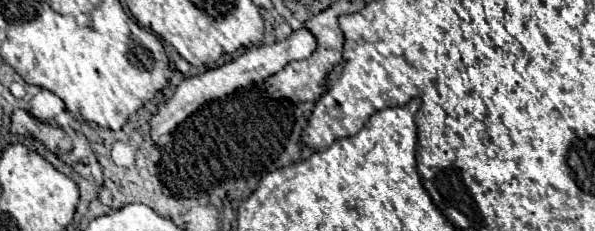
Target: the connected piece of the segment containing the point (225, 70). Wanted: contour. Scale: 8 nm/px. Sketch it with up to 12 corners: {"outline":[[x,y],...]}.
{"outline":[[298,28],[214,70],[186,78],[152,116],[162,142],[204,102],[304,60],[316,38]]}

